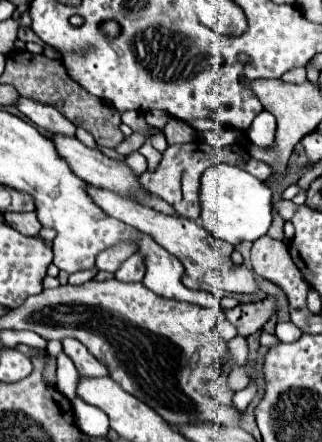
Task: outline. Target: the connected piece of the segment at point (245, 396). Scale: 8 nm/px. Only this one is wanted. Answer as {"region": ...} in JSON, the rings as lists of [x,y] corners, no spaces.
{"region":[[[250,381],[250,385],[246,387],[246,389],[242,389],[242,391],[238,391],[236,395],[234,395],[234,405],[236,405],[236,409],[246,409],[248,407],[248,403],[254,399],[258,395],[258,385],[256,385],[256,381]]]}

